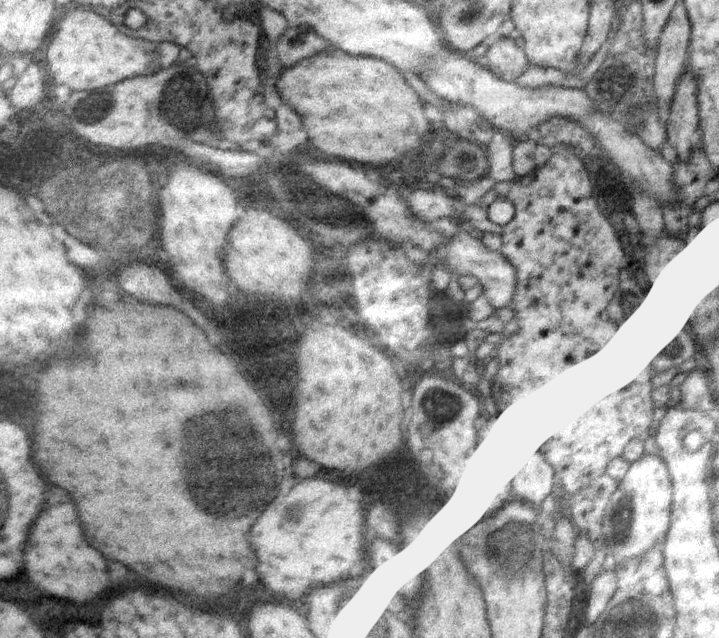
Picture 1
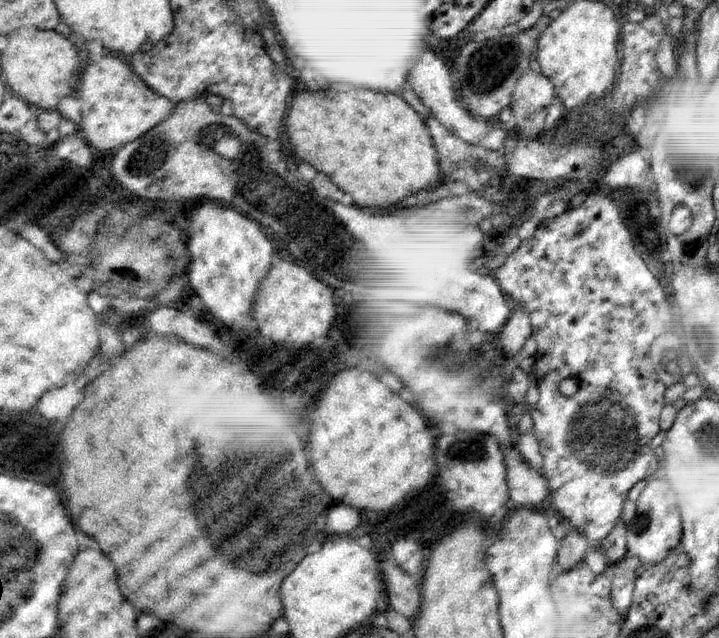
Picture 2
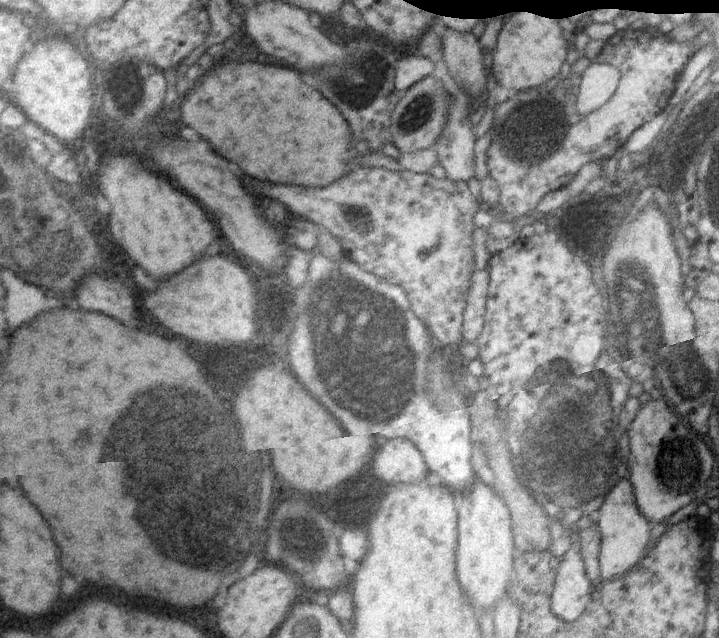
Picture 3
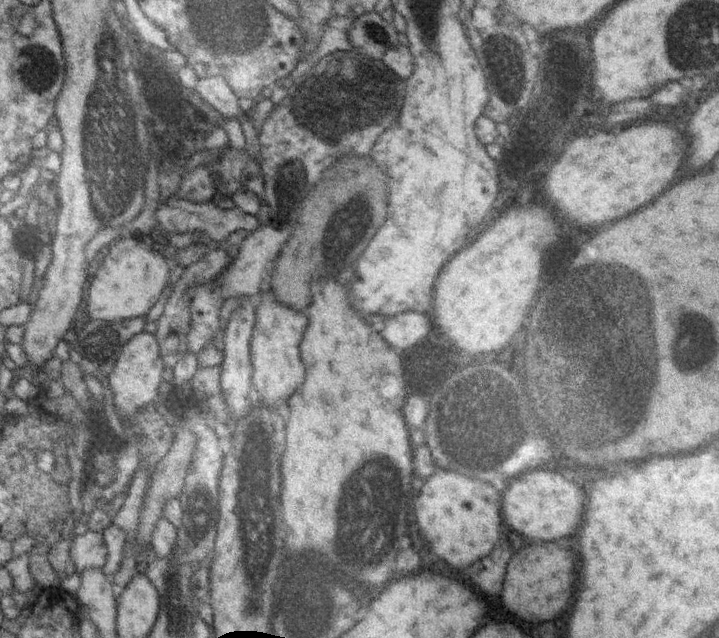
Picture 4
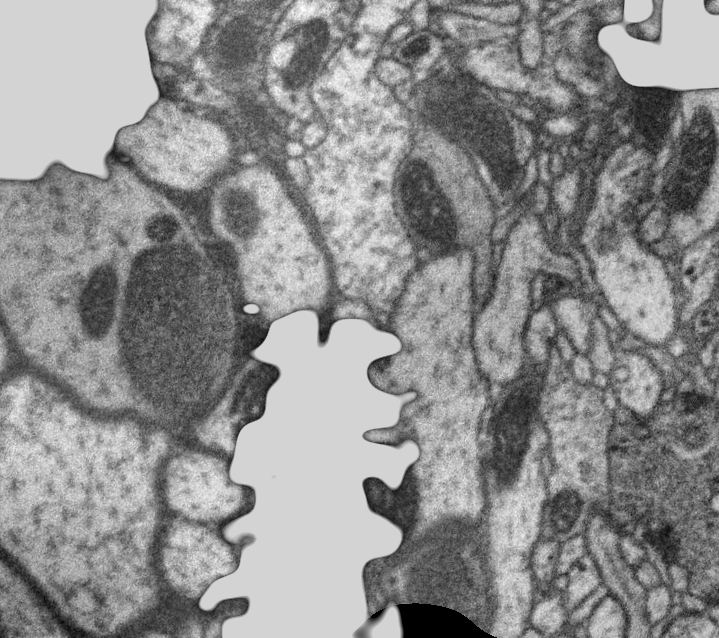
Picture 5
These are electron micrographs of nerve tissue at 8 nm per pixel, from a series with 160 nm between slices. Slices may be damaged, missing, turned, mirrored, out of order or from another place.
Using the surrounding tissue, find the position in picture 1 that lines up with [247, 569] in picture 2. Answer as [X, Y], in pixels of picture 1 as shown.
[206, 512]

